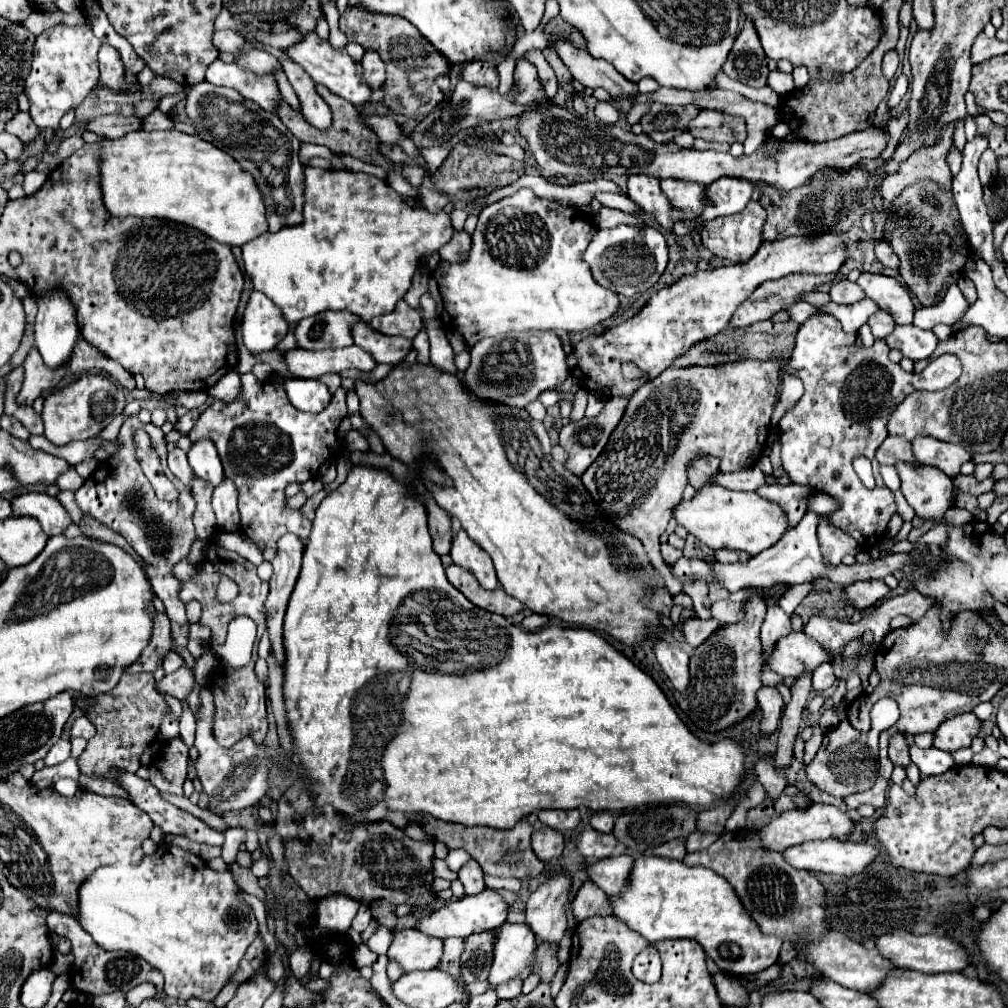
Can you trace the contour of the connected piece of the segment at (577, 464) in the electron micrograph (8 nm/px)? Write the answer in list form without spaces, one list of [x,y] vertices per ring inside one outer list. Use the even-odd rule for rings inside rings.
[[[613,397],[607,401],[607,405],[597,417],[583,417],[581,421],[567,423],[559,431],[559,445],[567,451],[565,467],[571,469],[571,473],[581,477],[587,467],[597,459],[611,431],[619,423],[627,401],[629,397]]]

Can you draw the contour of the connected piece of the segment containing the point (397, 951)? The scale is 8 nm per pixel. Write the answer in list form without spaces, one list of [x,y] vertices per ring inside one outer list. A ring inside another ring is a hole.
[[[395,929],[387,957],[391,961],[399,963],[403,971],[415,971],[415,969],[435,969],[439,959],[441,959],[441,953],[443,953],[443,941],[441,939],[423,935],[421,931],[415,931],[415,929]]]

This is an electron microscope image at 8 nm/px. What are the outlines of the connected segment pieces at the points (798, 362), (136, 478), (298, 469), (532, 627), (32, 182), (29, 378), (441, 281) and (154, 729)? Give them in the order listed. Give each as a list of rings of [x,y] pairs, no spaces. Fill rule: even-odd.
[[[815,313],[815,315],[811,315],[811,317],[799,327],[799,333],[797,333],[797,345],[795,345],[795,349],[793,349],[793,353],[791,353],[791,373],[797,375],[797,377],[803,381],[803,385],[805,385],[805,393],[803,393],[803,397],[797,401],[797,405],[795,405],[795,407],[793,407],[781,421],[779,421],[779,443],[781,444],[781,461],[783,469],[787,471],[787,475],[791,477],[791,481],[799,481],[799,485],[815,487],[817,491],[827,493],[829,497],[833,497],[835,501],[839,501],[839,509],[835,509],[835,511],[833,511],[831,515],[827,515],[827,517],[831,517],[831,525],[839,525],[839,529],[847,531],[847,535],[851,535],[851,537],[857,541],[857,545],[859,545],[861,549],[867,549],[867,547],[873,549],[875,545],[881,543],[881,539],[885,537],[885,531],[887,531],[887,523],[889,523],[891,515],[897,511],[897,509],[895,509],[895,501],[893,501],[893,491],[883,483],[883,479],[881,479],[881,475],[879,475],[879,463],[875,461],[875,451],[879,449],[879,445],[881,445],[881,443],[885,441],[885,437],[887,437],[887,427],[885,427],[887,417],[891,415],[893,407],[895,407],[899,401],[903,401],[911,391],[915,391],[915,389],[937,391],[939,387],[945,389],[945,387],[949,387],[949,385],[961,375],[961,363],[959,363],[959,359],[957,359],[955,355],[941,355],[941,357],[937,357],[935,363],[931,363],[923,373],[917,375],[917,373],[905,373],[897,363],[891,363],[889,357],[887,357],[887,353],[889,353],[889,347],[885,345],[883,339],[877,339],[875,345],[873,345],[871,349],[865,349],[865,347],[861,345],[861,341],[859,341],[859,335],[857,335],[857,333],[843,333],[841,323],[839,323],[833,315],[829,315],[829,313]],[[855,457],[867,457],[867,459],[873,463],[873,473],[875,473],[875,481],[877,481],[875,489],[867,489],[867,487],[861,483],[861,479],[857,477],[857,473],[855,473],[855,469],[853,469],[853,459],[855,459]]]
[[[133,415],[129,419],[125,419],[125,423],[121,425],[121,431],[119,431],[119,441],[121,441],[119,451],[111,459],[107,459],[105,465],[97,467],[97,471],[79,487],[79,491],[75,491],[75,503],[83,513],[89,513],[99,523],[121,533],[127,539],[127,543],[143,557],[143,561],[147,563],[145,571],[147,571],[147,575],[153,583],[153,589],[159,595],[159,599],[163,601],[165,611],[171,619],[171,631],[173,631],[173,637],[175,637],[175,643],[177,643],[175,651],[185,659],[185,665],[193,669],[195,657],[187,651],[189,621],[185,617],[185,603],[181,603],[179,597],[177,597],[181,583],[177,579],[173,579],[171,569],[173,569],[175,563],[179,563],[187,555],[193,539],[197,537],[193,523],[191,523],[195,501],[191,497],[191,491],[187,487],[183,487],[181,481],[177,477],[173,477],[173,473],[167,467],[167,441],[165,441],[163,431],[153,427],[151,423],[149,425],[141,423],[141,427],[151,435],[153,447],[157,449],[157,453],[161,457],[165,475],[177,485],[177,491],[179,491],[179,499],[175,499],[175,501],[161,501],[161,499],[155,497],[153,487],[147,481],[147,477],[141,471],[141,465],[135,457],[137,447],[135,447],[133,435],[135,435],[139,423],[141,421]]]
[[[245,373],[245,375],[241,375],[241,385],[243,385],[243,397],[239,397],[239,401],[225,403],[225,401],[213,399],[213,403],[199,415],[199,421],[195,423],[195,427],[189,433],[189,439],[191,441],[211,439],[215,443],[217,453],[223,463],[223,469],[225,469],[225,477],[231,479],[239,491],[241,531],[259,547],[259,551],[263,553],[263,559],[271,561],[275,557],[279,537],[283,537],[285,533],[295,533],[295,535],[299,535],[299,539],[303,543],[307,543],[307,537],[311,531],[309,519],[301,517],[299,511],[285,507],[283,489],[289,483],[303,483],[303,481],[315,479],[317,469],[325,461],[333,461],[335,453],[343,449],[347,431],[349,429],[365,429],[369,425],[363,419],[353,419],[353,415],[349,417],[349,411],[345,405],[347,391],[343,387],[339,387],[339,391],[333,395],[329,407],[323,409],[319,415],[315,415],[315,413],[297,411],[287,401],[287,395],[283,393],[283,389],[275,381],[257,381],[253,377],[253,373]]]
[[[529,613],[529,615],[525,615],[525,619],[521,621],[521,627],[527,629],[527,631],[537,631],[537,629],[545,627],[547,621],[549,621],[547,615],[539,615],[539,613],[535,615],[535,613]]]
[[[39,171],[27,173],[27,175],[25,175],[25,183],[23,183],[25,193],[27,193],[27,195],[33,195],[35,191],[39,191],[39,187],[45,183],[45,179],[47,179],[45,173],[39,173]]]
[[[35,347],[29,351],[23,367],[25,367],[25,381],[21,391],[17,393],[19,405],[31,405],[43,393],[53,391],[55,385],[61,381],[61,377],[67,373],[67,367],[47,369]]]
[[[527,187],[483,209],[471,235],[469,257],[461,263],[441,261],[429,277],[429,295],[439,301],[437,313],[441,325],[459,331],[467,347],[473,347],[483,337],[499,337],[509,331],[563,329],[577,333],[611,317],[619,307],[617,293],[597,285],[589,265],[583,261],[583,253],[595,231],[593,221],[585,219],[577,209],[545,201]]]
[[[123,673],[119,679],[119,685],[111,689],[111,693],[99,695],[93,703],[93,707],[87,711],[87,717],[95,725],[97,733],[93,739],[87,741],[85,751],[79,757],[79,769],[83,773],[97,773],[113,781],[111,767],[125,769],[129,773],[135,773],[141,763],[139,757],[143,749],[157,737],[161,715],[167,711],[165,699],[155,689],[153,673]]]

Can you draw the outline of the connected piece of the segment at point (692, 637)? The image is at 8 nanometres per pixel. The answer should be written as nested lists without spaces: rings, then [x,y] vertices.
[[[687,617],[687,619],[683,619],[683,635],[685,635],[687,645],[691,645],[695,649],[717,627],[719,627],[719,621],[713,621],[713,619],[707,619],[707,621],[705,619],[699,619],[699,617]]]

